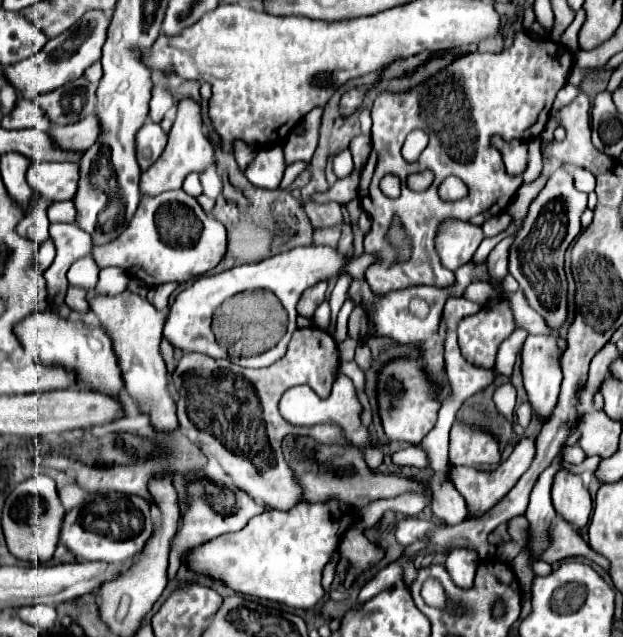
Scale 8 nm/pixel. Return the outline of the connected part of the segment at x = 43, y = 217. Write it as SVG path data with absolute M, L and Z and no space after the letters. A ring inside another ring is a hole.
M43 200L43 204L39 202L37 207L25 215L25 217L17 225L17 234L21 237L31 238L33 242L41 244L43 240L49 238L49 220L45 210L49 208L49 200Z

